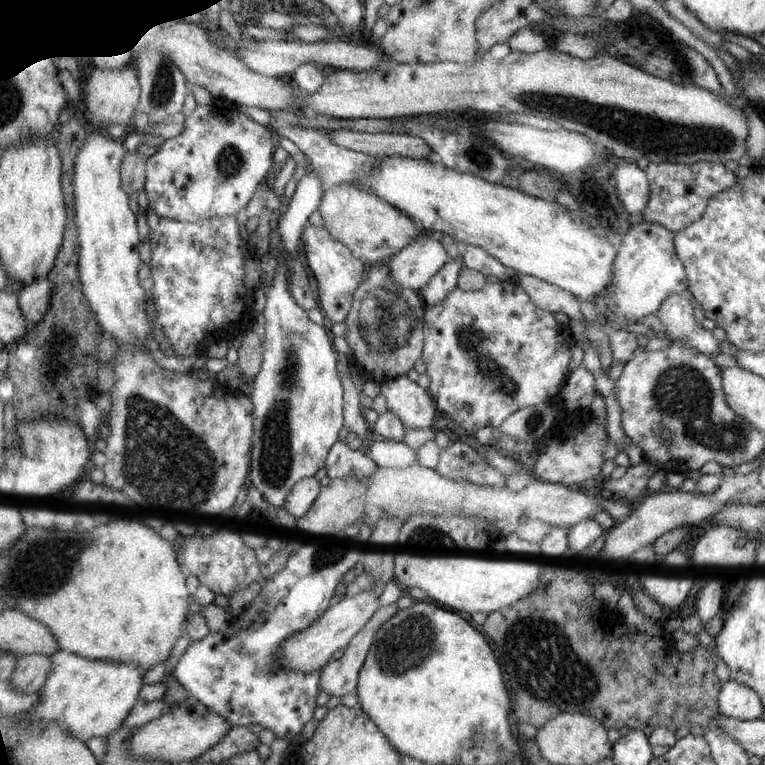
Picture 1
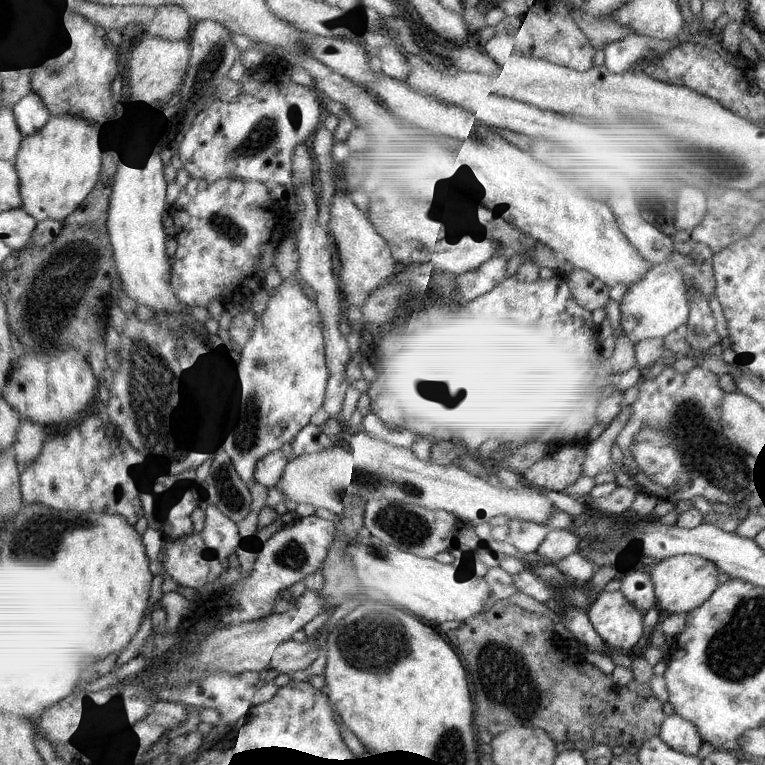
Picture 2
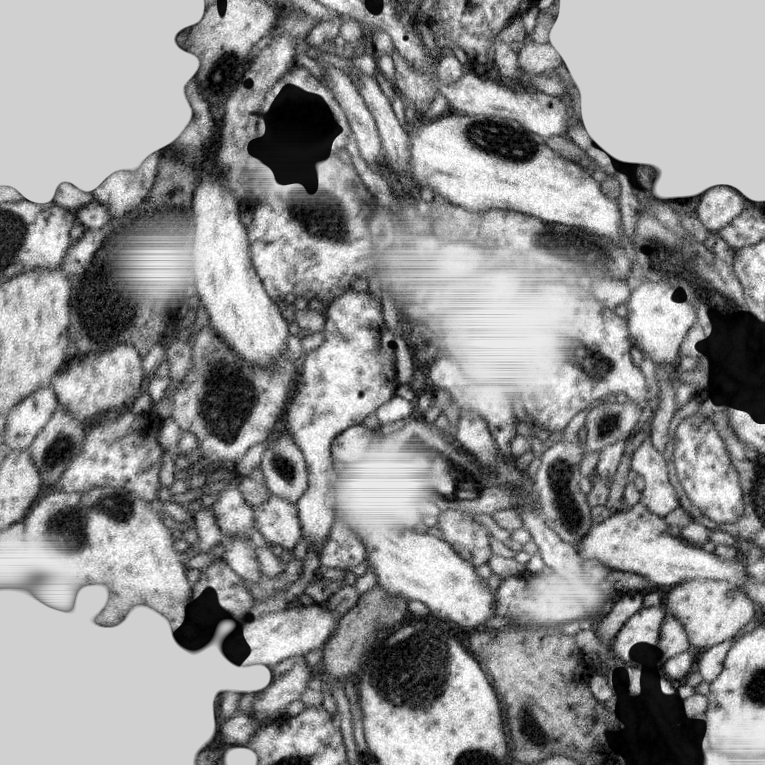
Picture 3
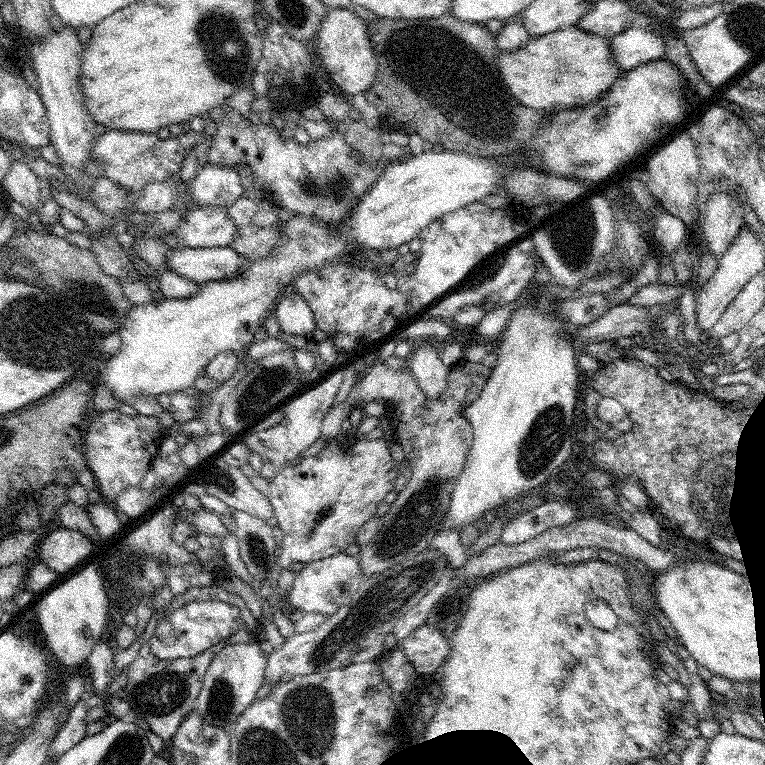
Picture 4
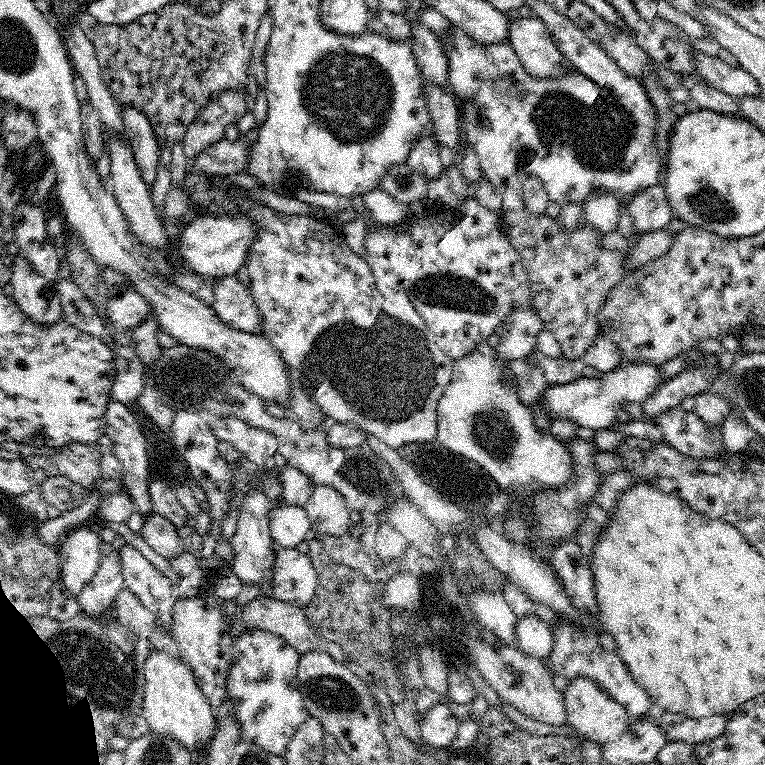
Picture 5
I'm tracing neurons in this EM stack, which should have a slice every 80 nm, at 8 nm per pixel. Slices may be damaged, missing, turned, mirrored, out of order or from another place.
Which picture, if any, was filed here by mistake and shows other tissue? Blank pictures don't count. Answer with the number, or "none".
5

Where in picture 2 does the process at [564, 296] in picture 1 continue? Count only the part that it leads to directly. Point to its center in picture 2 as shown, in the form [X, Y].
[593, 294]

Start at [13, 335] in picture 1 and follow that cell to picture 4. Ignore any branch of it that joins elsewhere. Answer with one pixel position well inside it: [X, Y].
[549, 14]

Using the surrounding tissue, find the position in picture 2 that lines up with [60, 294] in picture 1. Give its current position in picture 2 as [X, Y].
[80, 224]

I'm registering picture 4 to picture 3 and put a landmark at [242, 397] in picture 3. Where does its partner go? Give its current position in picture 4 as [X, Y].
[339, 200]

